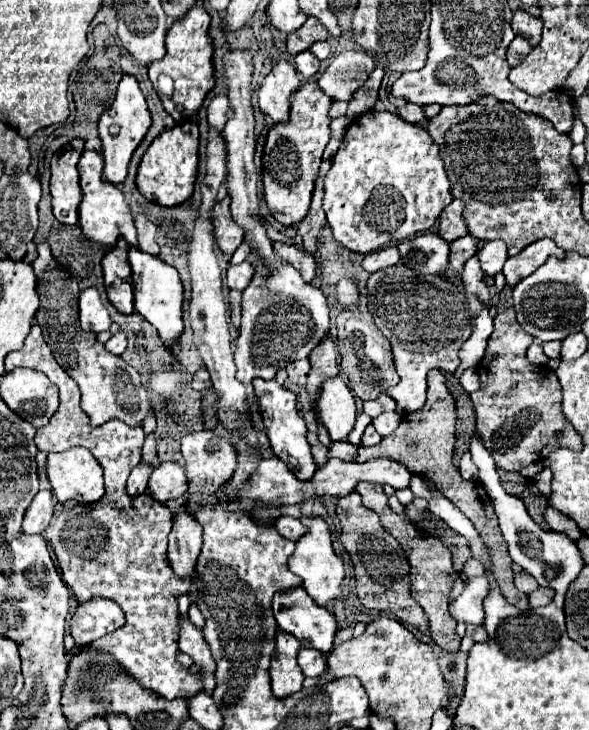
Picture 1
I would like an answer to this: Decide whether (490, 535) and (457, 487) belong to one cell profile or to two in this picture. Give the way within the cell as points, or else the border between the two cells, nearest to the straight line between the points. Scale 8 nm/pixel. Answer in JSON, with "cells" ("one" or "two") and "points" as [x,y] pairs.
{"cells":"one","points":[[480,514]]}

